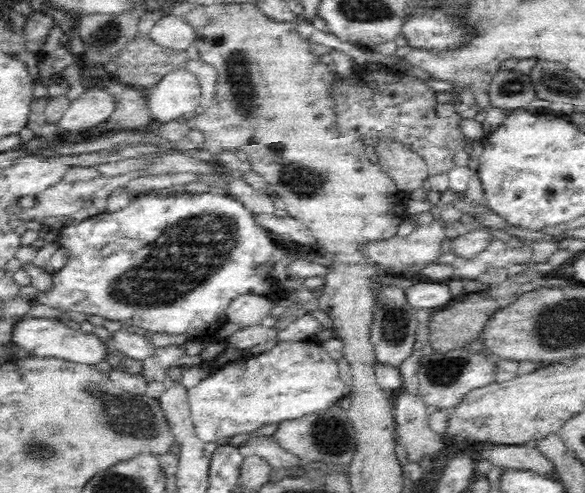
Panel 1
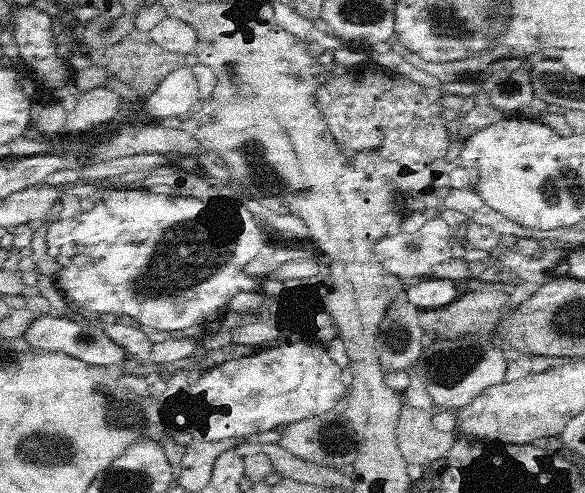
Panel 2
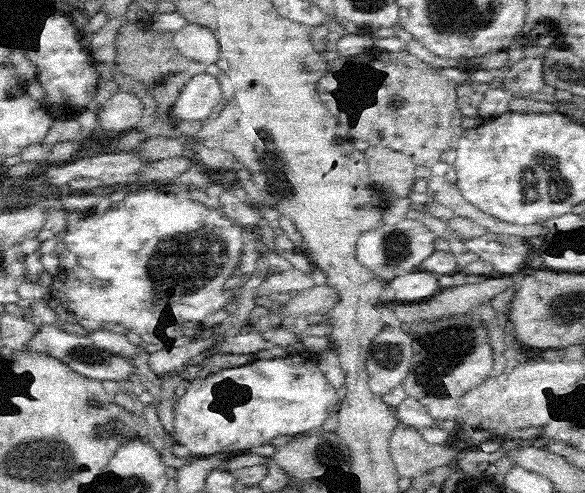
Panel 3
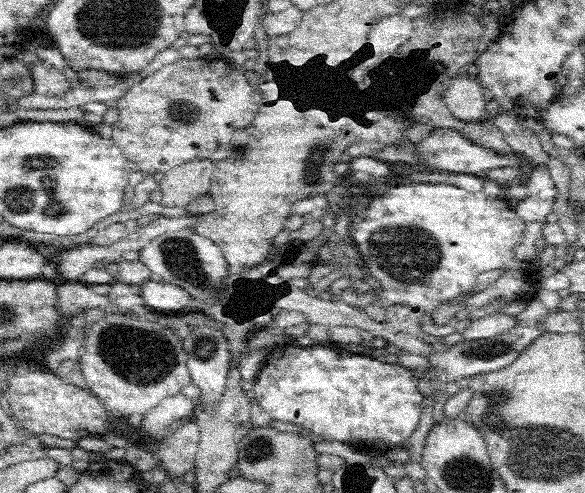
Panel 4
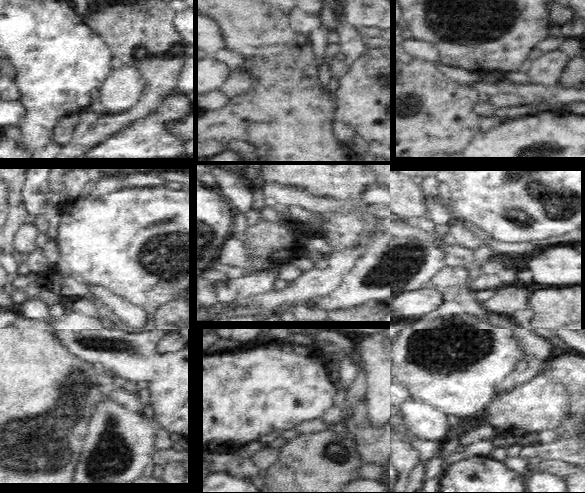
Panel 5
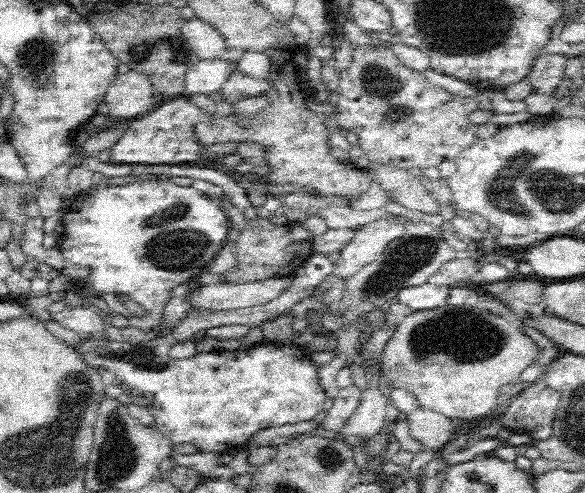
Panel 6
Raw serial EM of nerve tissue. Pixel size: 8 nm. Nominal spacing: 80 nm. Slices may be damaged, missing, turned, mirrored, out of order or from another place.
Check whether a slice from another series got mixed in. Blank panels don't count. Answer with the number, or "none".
none

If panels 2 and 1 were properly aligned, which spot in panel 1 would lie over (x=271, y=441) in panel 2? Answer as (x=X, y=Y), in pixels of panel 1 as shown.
(x=268, y=442)

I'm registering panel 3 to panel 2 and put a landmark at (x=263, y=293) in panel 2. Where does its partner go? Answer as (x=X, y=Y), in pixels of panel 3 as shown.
(x=255, y=305)

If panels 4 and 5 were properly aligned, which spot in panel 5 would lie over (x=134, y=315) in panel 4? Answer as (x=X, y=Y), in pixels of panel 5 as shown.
(x=445, y=322)

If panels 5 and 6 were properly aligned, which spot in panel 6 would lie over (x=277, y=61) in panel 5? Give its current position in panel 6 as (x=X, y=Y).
(x=274, y=65)

